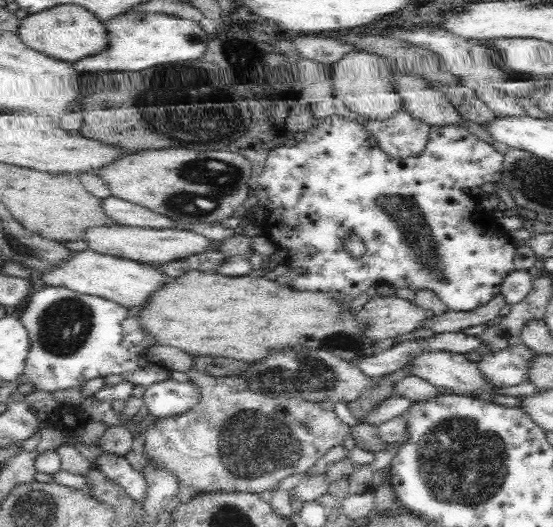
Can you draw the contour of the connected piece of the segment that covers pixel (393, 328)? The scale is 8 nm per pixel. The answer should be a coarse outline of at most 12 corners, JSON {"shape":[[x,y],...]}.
{"shape":[[397,296],[358,312],[376,341],[411,333],[436,315]]}

